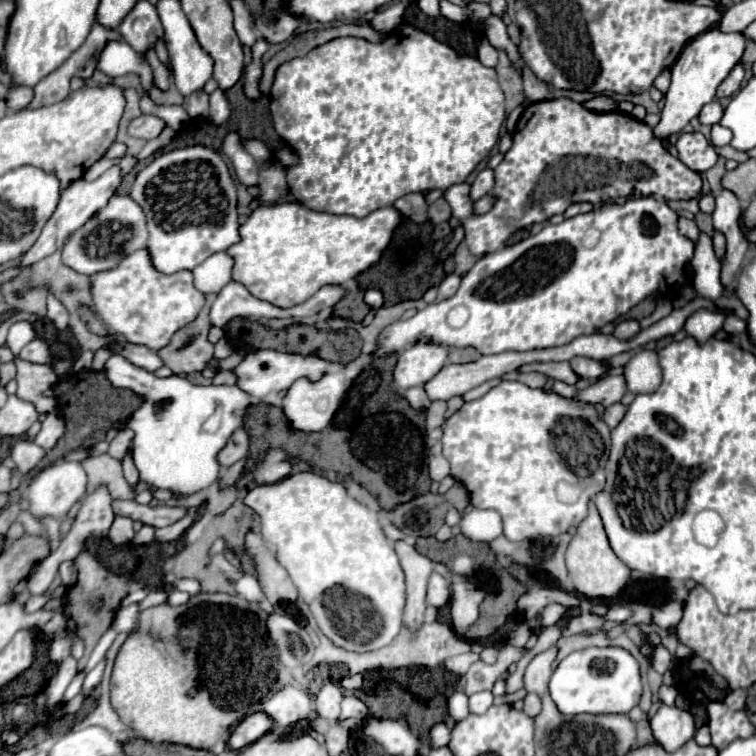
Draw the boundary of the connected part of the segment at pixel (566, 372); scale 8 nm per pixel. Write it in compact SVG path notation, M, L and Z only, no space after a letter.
M548 361L548 363L530 363L530 365L522 365L518 367L518 373L524 373L524 371L538 371L538 373L544 373L548 375L550 379L562 379L566 383L576 383L578 377L576 373L570 369L570 363L568 361Z

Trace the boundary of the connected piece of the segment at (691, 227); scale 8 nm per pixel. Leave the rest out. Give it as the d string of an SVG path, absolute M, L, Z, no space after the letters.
M680 217L680 221L678 221L678 227L680 227L680 233L684 233L690 241L698 241L698 235L700 235L700 229L698 229L698 225L692 221L692 219L684 219L684 217Z

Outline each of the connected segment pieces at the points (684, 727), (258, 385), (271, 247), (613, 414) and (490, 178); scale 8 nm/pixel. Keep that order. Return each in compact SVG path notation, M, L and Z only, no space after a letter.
M660 705L656 715L650 719L650 727L652 727L654 739L668 753L686 745L686 741L690 741L696 731L692 713L678 707L668 707L668 705Z
M252 351L246 355L246 359L234 369L236 377L238 377L238 387L250 395L254 395L256 399L262 399L268 393L278 393L288 389L296 379L300 377L308 377L310 381L316 381L324 375L326 367L330 363L322 361L318 357L302 357L296 353L278 353L278 351Z
M300 203L258 207L240 227L240 241L226 253L234 259L234 281L242 283L256 299L290 309L310 299L328 283L344 283L374 265L392 231L400 223L400 211L382 207L366 217L318 213Z
M614 403L614 405L606 407L606 411L604 411L604 421L606 421L606 425L608 425L610 429L614 429L614 427L622 421L624 413L626 413L626 407L624 407L622 403Z
M484 169L478 173L476 181L472 183L472 191L470 191L470 197L472 201L478 201L480 197L484 197L486 193L490 193L494 187L494 169Z

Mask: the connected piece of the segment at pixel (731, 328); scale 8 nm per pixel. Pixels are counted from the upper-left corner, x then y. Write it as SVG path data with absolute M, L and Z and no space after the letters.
M728 315L726 319L724 319L724 333L728 333L728 335L736 335L736 333L744 333L746 331L746 323L742 321L742 319L738 319L736 315Z

